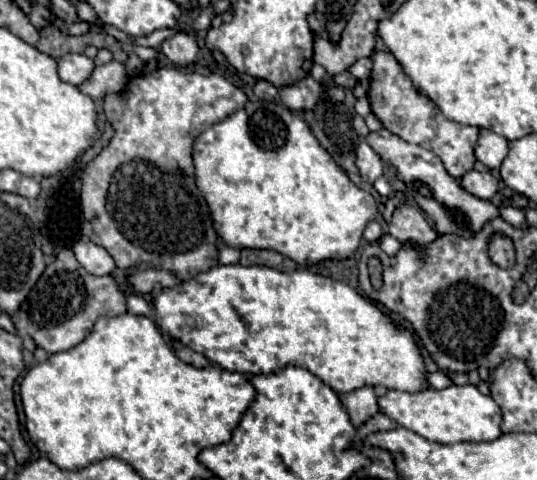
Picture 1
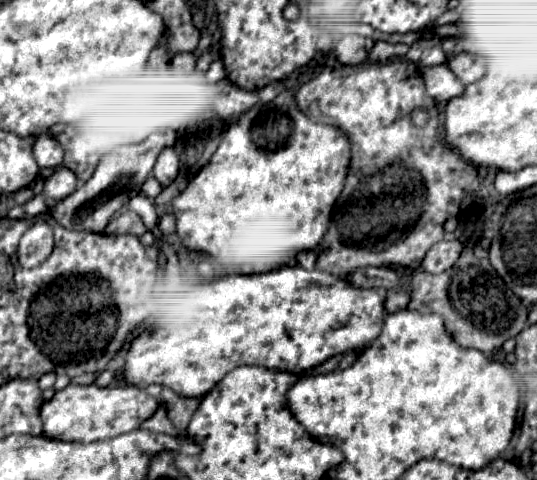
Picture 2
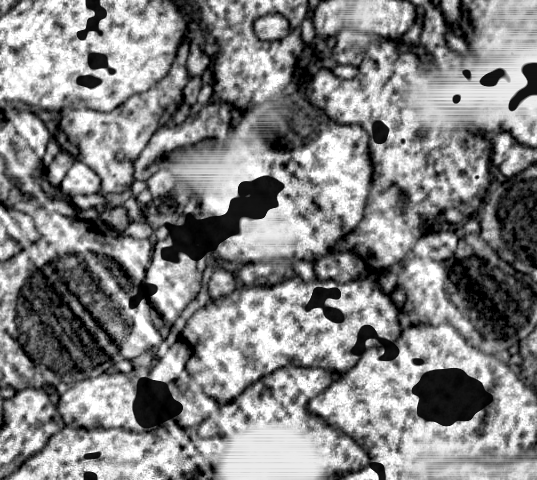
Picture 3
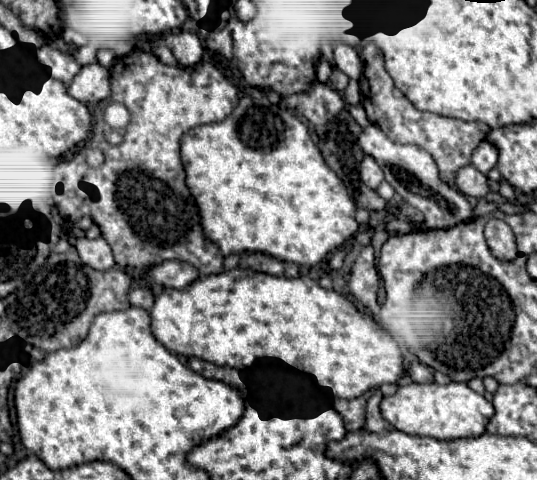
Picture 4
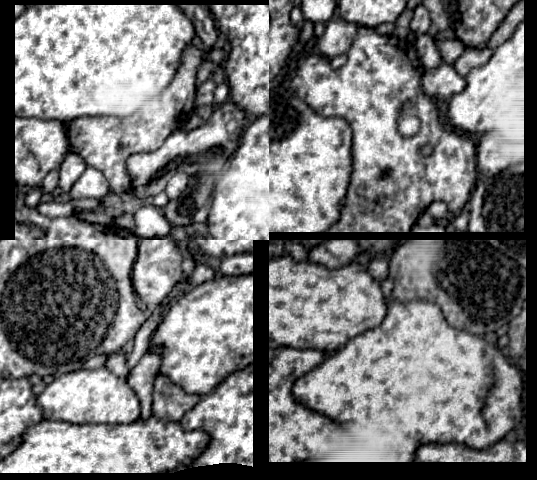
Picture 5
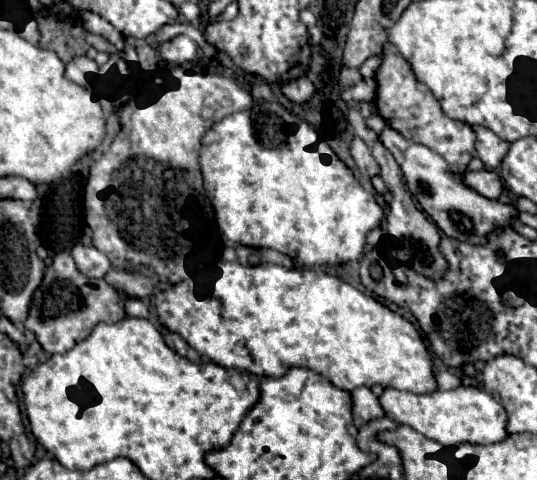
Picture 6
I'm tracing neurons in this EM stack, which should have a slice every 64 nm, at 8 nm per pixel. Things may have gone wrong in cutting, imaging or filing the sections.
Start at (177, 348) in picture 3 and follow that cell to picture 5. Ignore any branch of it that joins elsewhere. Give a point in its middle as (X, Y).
(140, 381)

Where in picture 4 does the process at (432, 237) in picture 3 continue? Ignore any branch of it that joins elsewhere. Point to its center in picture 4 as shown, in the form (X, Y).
(97, 254)

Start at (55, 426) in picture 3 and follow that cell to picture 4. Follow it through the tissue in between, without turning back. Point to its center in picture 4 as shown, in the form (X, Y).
(520, 411)

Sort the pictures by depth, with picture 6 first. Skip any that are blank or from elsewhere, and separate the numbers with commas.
6, 1, 2, 4, 5, 3

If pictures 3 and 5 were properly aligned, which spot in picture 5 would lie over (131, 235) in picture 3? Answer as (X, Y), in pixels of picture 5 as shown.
(145, 239)

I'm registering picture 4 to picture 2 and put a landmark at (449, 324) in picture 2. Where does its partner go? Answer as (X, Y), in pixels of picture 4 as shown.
(87, 324)

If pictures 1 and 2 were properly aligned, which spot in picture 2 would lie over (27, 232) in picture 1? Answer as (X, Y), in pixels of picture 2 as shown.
(509, 232)

